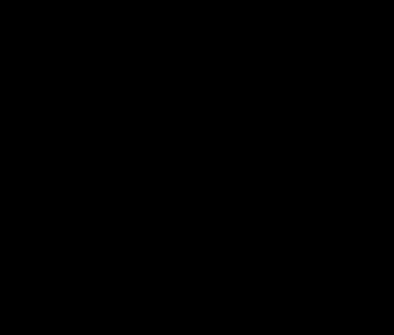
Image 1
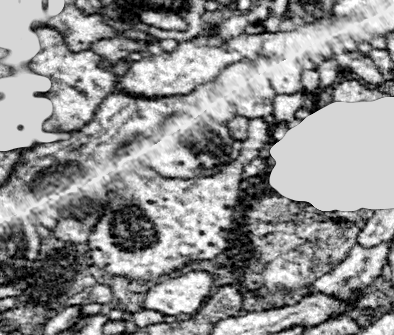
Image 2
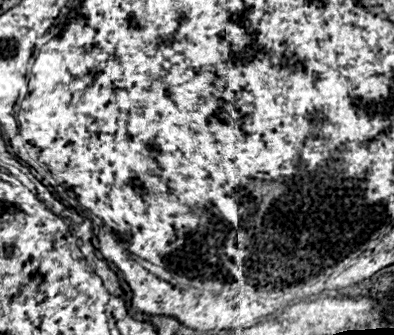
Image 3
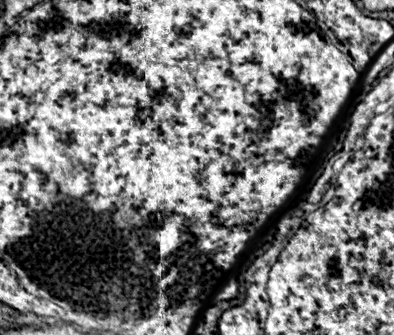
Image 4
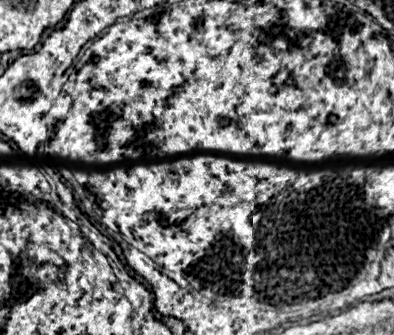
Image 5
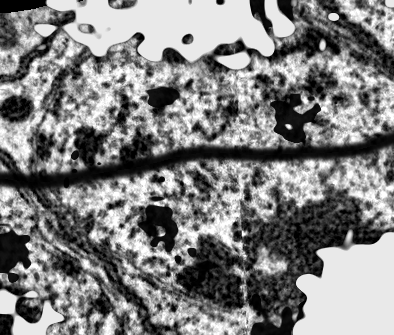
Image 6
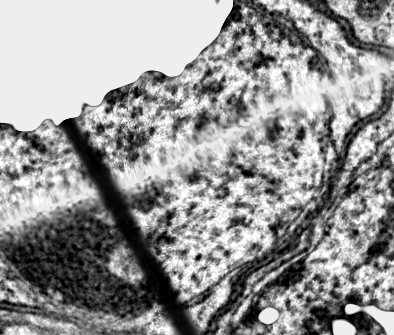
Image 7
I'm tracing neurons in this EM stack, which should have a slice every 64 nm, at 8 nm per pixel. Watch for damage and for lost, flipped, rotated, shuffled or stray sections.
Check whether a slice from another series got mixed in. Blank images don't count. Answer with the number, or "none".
2

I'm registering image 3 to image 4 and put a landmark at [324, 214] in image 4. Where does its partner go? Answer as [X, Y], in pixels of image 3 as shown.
[46, 218]

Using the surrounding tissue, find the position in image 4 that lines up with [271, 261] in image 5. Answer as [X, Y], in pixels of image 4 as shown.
[138, 277]

